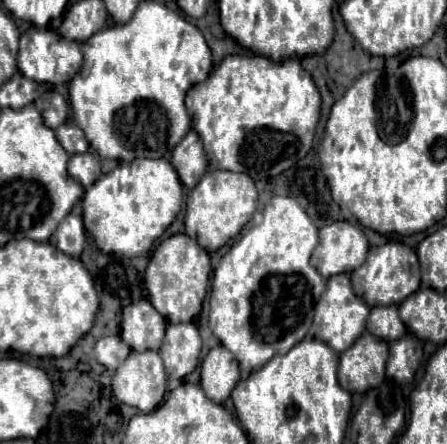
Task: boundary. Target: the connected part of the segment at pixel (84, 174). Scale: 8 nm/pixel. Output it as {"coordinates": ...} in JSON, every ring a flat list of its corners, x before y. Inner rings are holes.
{"coordinates":[[87,151,81,155,71,155,69,159,69,167,67,167,69,175,79,181,83,187,93,185,99,177,101,177,101,163,99,163,99,155]]}

